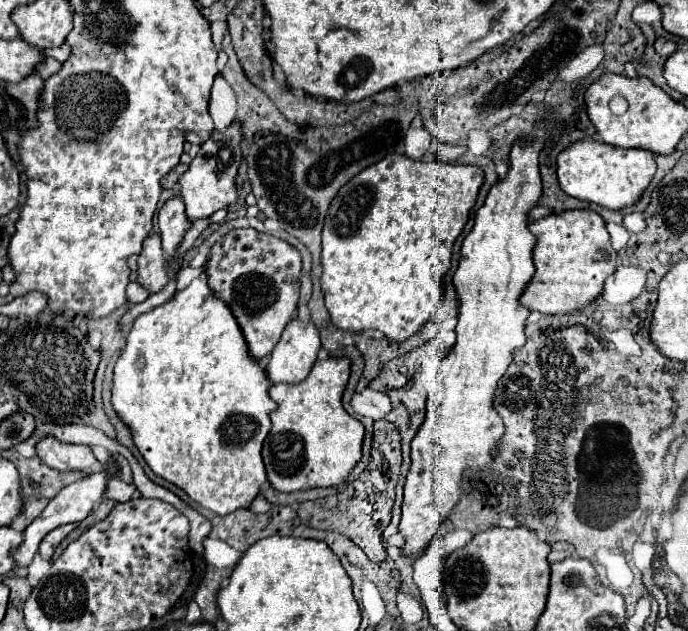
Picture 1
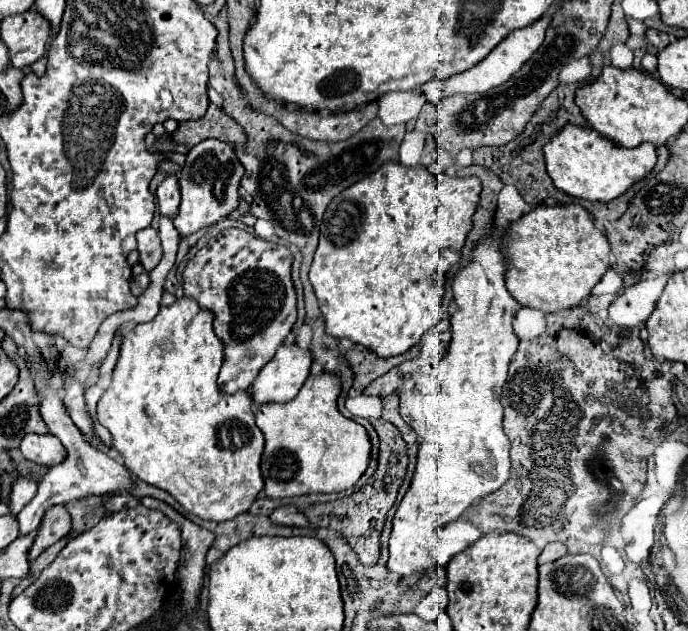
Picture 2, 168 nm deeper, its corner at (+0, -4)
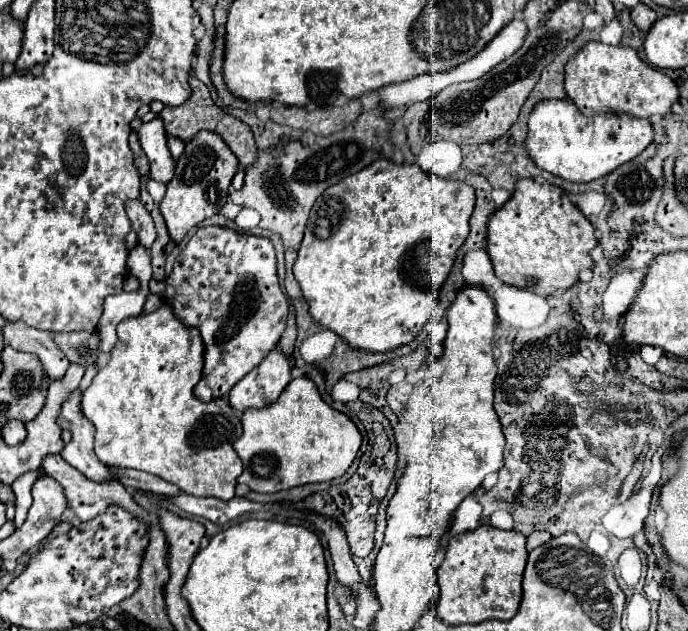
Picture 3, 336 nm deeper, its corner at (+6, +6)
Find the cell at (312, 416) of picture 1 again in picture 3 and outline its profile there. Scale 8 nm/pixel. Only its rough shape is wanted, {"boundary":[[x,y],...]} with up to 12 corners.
{"boundary":[[293,379],[241,415],[233,445],[257,493],[347,473],[361,433]]}

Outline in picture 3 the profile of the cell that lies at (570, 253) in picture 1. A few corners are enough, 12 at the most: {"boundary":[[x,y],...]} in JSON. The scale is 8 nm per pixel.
{"boundary":[[519,179],[487,223],[495,275],[549,297],[591,269],[565,191]]}

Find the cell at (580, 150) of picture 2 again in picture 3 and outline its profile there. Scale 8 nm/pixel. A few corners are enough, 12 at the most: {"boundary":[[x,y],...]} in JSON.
{"boundary":[[539,101],[525,149],[539,169],[589,183],[651,143],[649,119],[585,117]]}

